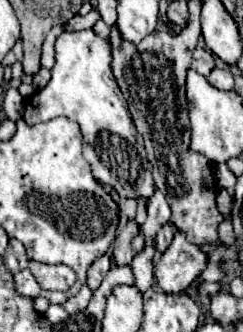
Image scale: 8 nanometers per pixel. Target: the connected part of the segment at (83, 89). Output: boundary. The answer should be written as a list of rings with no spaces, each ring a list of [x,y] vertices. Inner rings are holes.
[[[93,29],[85,31],[73,31],[73,33],[61,33],[55,43],[55,65],[51,69],[51,81],[25,99],[23,107],[23,119],[29,125],[49,121],[55,117],[69,117],[71,121],[79,123],[81,135],[85,141],[83,157],[91,165],[93,177],[103,183],[111,185],[121,197],[151,197],[153,195],[153,177],[151,177],[151,165],[145,155],[143,139],[139,137],[131,113],[127,111],[127,101],[123,99],[123,93],[119,85],[115,83],[113,71],[111,71],[111,45],[107,39],[101,39],[93,33]]]

